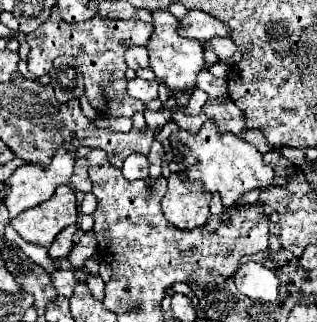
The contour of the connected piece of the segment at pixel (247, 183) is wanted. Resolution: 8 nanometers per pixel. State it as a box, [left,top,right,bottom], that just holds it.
[170,120,272,206]

